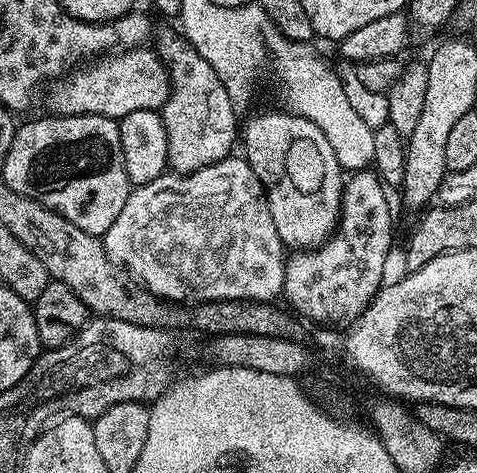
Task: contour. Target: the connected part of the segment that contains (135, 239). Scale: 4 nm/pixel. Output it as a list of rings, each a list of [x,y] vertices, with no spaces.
[[[232,156],[213,164],[209,168],[201,168],[192,174],[177,174],[165,172],[157,180],[153,180],[144,186],[132,189],[130,196],[125,200],[125,208],[117,220],[107,229],[107,233],[101,238],[105,252],[115,266],[129,272],[132,279],[140,278],[147,293],[154,295],[159,300],[166,300],[171,304],[179,304],[192,294],[195,302],[262,302],[274,303],[283,292],[283,281],[285,280],[285,247],[283,241],[277,236],[277,228],[273,225],[273,216],[269,216],[269,204],[267,194],[263,191],[263,185],[259,177],[253,172],[253,168],[247,163],[246,157]]]

